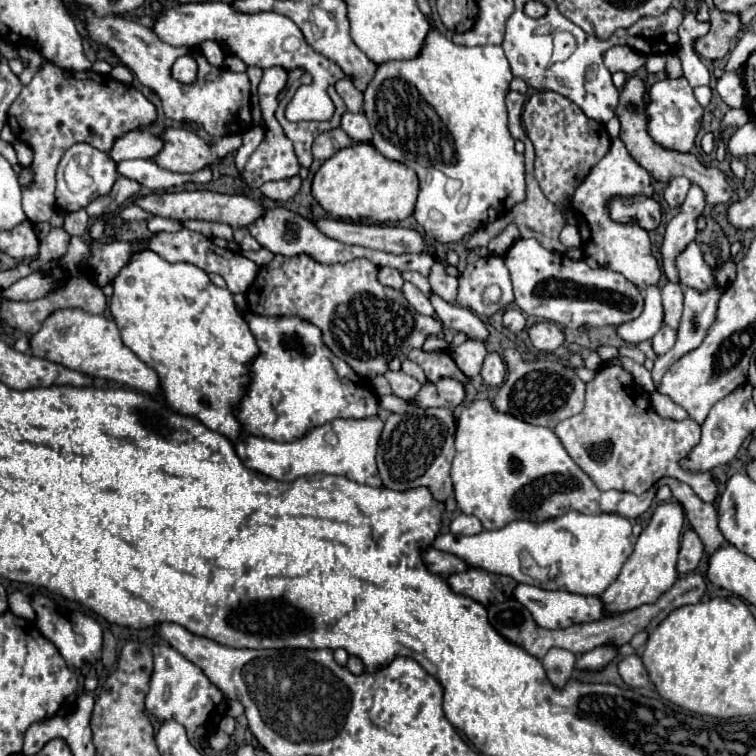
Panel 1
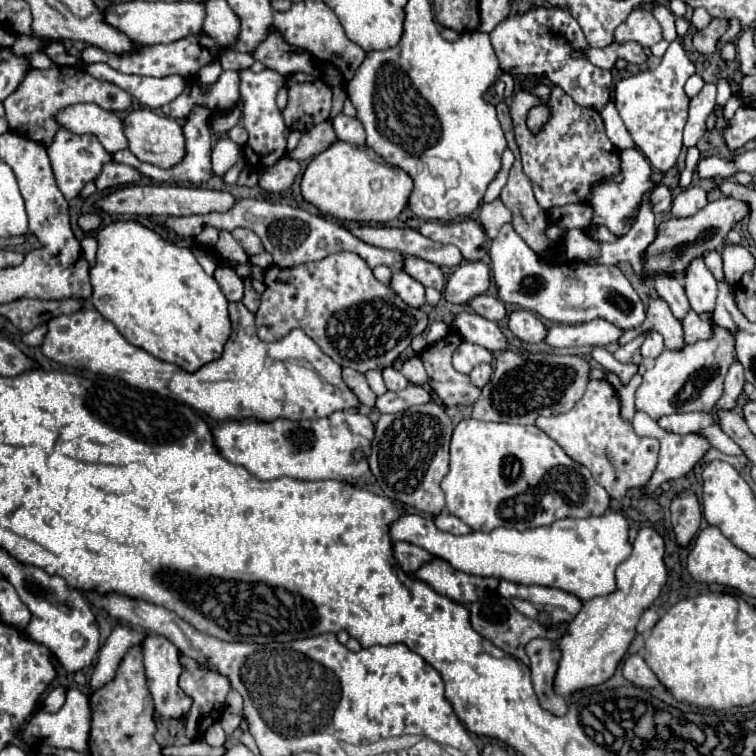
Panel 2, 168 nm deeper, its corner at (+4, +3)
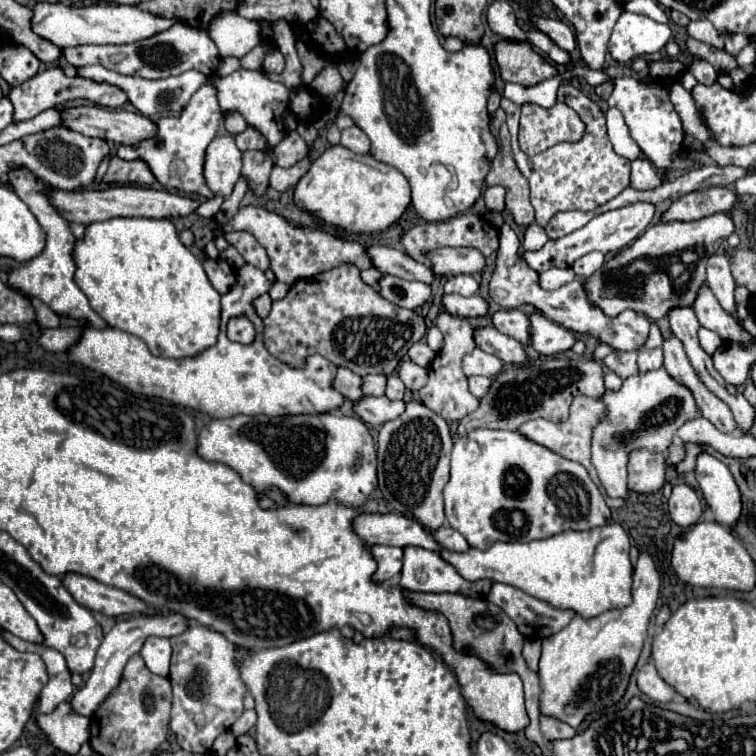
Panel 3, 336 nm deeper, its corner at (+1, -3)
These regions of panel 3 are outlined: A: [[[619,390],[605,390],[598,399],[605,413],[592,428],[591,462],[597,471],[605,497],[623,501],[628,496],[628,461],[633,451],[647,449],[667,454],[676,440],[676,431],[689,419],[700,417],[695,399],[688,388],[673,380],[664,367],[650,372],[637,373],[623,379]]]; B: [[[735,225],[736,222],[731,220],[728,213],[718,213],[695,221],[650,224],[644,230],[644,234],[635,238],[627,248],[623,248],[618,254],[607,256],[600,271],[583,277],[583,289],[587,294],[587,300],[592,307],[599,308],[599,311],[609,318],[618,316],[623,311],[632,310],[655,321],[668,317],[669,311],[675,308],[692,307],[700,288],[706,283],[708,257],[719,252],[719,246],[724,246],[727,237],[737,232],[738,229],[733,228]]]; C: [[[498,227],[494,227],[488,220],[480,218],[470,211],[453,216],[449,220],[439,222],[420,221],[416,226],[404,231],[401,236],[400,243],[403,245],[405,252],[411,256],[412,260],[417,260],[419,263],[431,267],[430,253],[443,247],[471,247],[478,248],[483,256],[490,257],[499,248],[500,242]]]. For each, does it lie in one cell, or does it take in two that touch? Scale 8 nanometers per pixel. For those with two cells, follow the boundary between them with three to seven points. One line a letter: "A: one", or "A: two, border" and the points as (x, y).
A: one
B: one
C: one

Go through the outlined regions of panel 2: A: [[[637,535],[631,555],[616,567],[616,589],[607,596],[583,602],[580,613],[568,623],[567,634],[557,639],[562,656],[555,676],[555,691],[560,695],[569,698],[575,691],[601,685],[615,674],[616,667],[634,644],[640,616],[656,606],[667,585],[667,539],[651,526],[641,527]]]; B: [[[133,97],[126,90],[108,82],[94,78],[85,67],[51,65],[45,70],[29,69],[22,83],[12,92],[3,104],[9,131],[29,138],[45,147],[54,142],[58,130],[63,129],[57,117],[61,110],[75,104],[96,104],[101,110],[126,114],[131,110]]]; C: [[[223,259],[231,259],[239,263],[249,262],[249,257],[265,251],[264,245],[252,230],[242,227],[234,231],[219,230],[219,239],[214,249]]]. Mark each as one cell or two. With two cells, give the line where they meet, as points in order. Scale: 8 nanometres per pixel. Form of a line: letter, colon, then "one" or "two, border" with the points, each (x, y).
A: one
B: one
C: two, border (231, 231), (231, 235), (248, 257)

